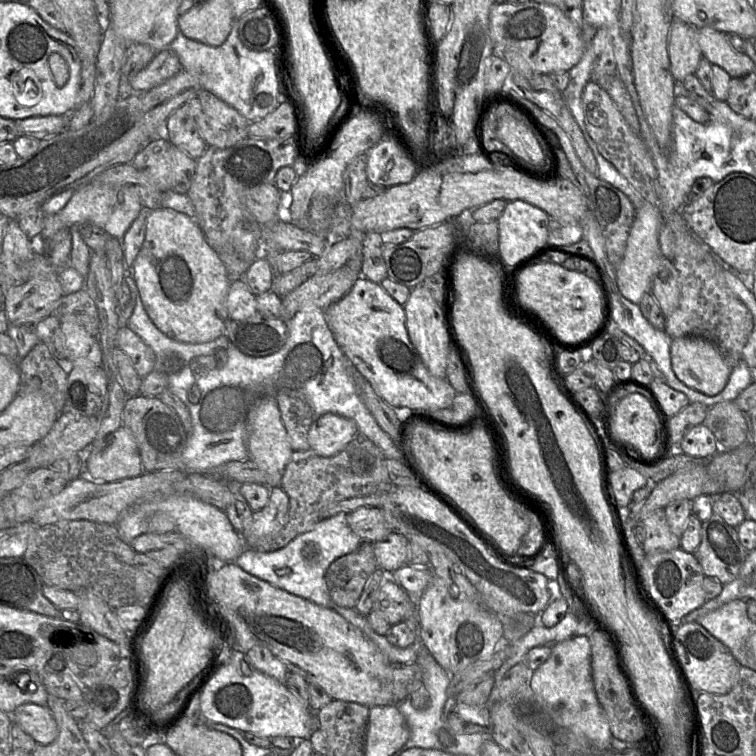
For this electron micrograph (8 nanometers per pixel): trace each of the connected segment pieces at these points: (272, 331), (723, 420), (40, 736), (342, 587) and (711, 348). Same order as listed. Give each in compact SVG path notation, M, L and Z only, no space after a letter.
M256 311L245 320L230 320L225 334L242 353L264 357L276 353L283 347L288 327L282 318L270 317Z
M734 401L720 402L709 408L703 424L714 434L721 450L733 450L748 443L744 412Z
M27 703L17 708L12 715L18 724L38 744L49 745L58 736L57 722L48 707Z
M362 541L359 547L334 560L326 573L329 596L335 604L355 608L366 583L378 569L373 542Z
M697 336L672 339L670 358L672 370L676 377L687 387L708 396L721 393L732 372L732 365L723 353L709 340Z

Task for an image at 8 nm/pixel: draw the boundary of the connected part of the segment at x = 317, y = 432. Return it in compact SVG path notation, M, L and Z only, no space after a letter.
M326 413L316 418L309 428L310 449L324 457L342 451L358 433L356 423L348 418Z

